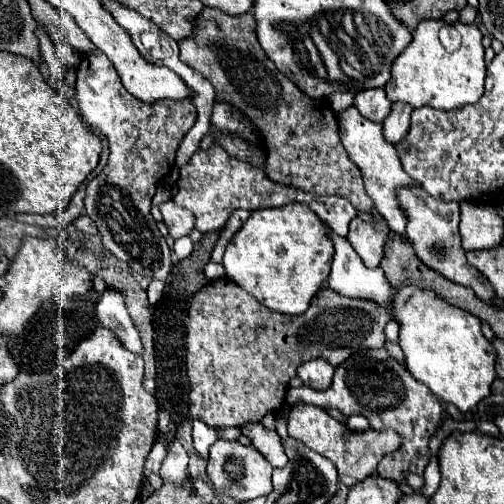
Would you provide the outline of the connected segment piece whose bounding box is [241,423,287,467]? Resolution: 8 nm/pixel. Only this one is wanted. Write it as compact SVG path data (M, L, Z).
M247 423L241 431L251 437L253 447L257 447L273 467L287 465L287 455L281 445L281 437L275 431L267 431L261 423Z

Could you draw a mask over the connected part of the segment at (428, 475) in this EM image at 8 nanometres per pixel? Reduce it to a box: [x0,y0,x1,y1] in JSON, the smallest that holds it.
[425,457,439,497]

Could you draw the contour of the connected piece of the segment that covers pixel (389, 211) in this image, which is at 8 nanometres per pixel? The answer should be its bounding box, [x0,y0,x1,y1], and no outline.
[339,107,419,235]

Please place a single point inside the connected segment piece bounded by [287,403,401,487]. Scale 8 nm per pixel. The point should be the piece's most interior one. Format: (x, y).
(355, 455)

